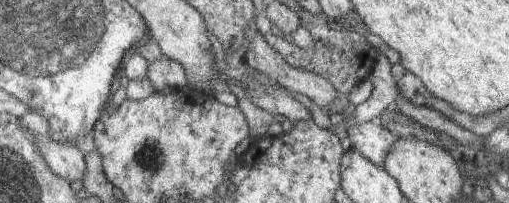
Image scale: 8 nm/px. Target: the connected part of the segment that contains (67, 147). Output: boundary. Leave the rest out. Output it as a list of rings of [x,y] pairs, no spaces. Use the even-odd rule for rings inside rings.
[[[41,135],[40,140],[43,144],[39,152],[52,173],[68,183],[82,179],[87,171],[85,157],[74,143],[55,140],[47,135]]]

